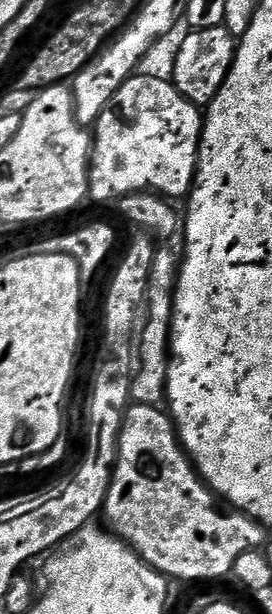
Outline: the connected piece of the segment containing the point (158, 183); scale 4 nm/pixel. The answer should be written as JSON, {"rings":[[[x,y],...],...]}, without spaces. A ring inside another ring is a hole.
{"rings":[[[135,73],[116,89],[112,101],[104,105],[104,109],[98,117],[98,122],[92,128],[92,146],[90,148],[90,189],[88,192],[91,200],[98,203],[117,201],[123,195],[134,194],[137,191],[153,192],[165,197],[167,200],[175,201],[181,197],[189,196],[194,186],[194,174],[198,171],[198,142],[202,140],[202,125],[204,122],[203,112],[192,101],[188,101],[180,92],[174,88],[173,82],[169,78],[161,79],[158,75],[142,75]]]}

